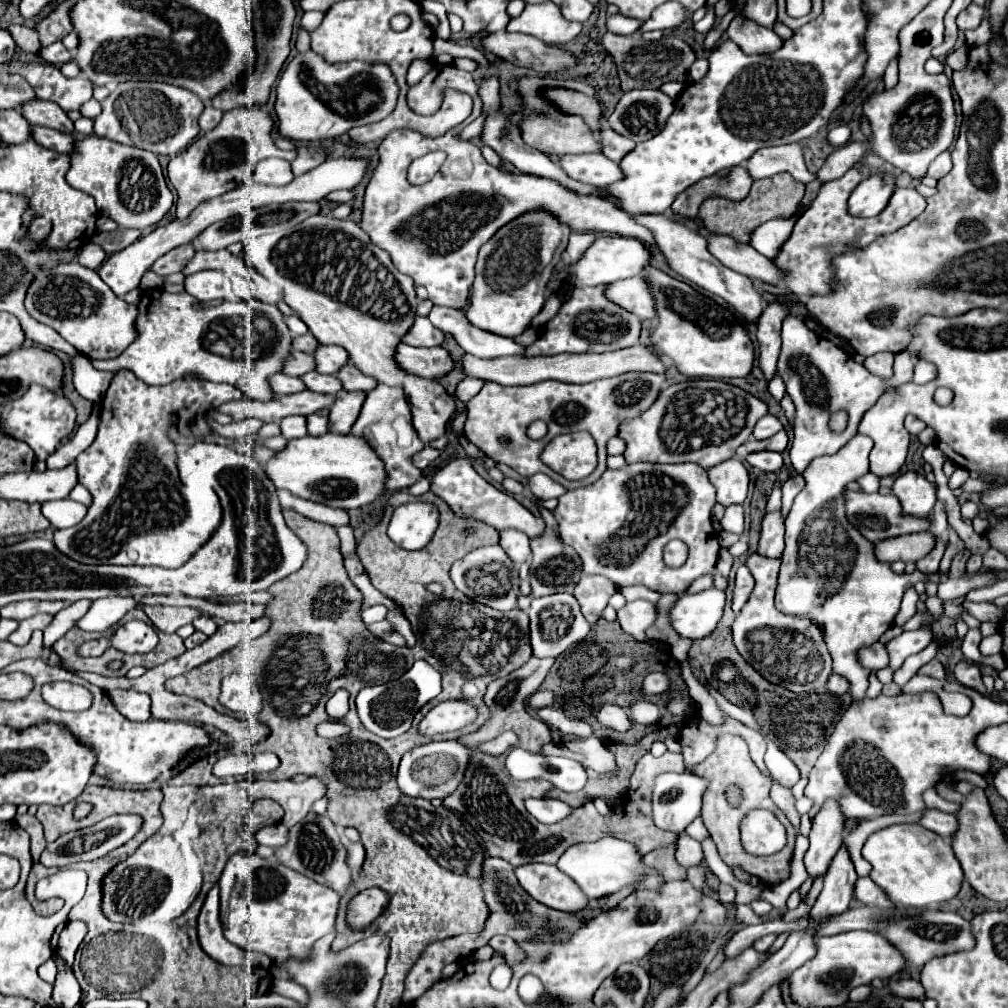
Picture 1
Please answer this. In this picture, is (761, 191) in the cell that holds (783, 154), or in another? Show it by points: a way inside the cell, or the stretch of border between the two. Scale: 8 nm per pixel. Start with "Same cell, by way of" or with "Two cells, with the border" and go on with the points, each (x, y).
Two cells, with the border (753, 181), (759, 181), (760, 179), (765, 179), (768, 177), (773, 177), (774, 175), (783, 172), (788, 172), (796, 181), (801, 181), (805, 184)

